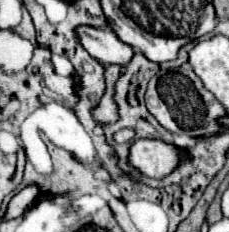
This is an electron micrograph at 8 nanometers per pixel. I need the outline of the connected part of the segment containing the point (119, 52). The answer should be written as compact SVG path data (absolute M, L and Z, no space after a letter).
M79 26L75 30L75 34L79 36L79 42L83 44L83 48L95 58L99 60L103 66L107 64L119 64L125 66L131 56L133 50L131 46L123 44L111 28L93 28L93 26Z

